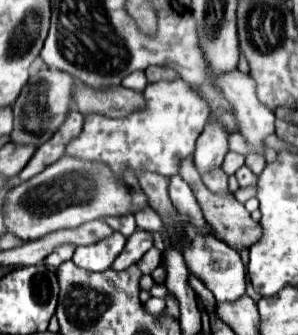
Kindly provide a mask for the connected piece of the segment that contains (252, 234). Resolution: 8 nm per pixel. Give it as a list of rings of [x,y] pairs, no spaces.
[[[190,158],[190,160],[184,160],[184,164],[180,166],[180,176],[182,176],[182,178],[188,182],[188,186],[192,188],[192,192],[194,192],[194,196],[196,196],[196,200],[198,200],[202,212],[204,212],[204,218],[206,218],[206,222],[208,222],[208,226],[210,226],[210,230],[212,230],[212,234],[214,234],[216,238],[224,240],[224,242],[226,242],[228,246],[232,246],[234,250],[248,248],[248,246],[252,246],[252,244],[260,238],[262,228],[260,228],[258,222],[252,220],[252,216],[250,216],[250,212],[244,208],[244,204],[236,202],[236,198],[234,198],[232,194],[230,194],[230,196],[212,194],[212,192],[204,186],[204,182],[200,180],[200,174],[198,174],[198,182],[196,182],[196,168],[194,168],[192,158]]]

